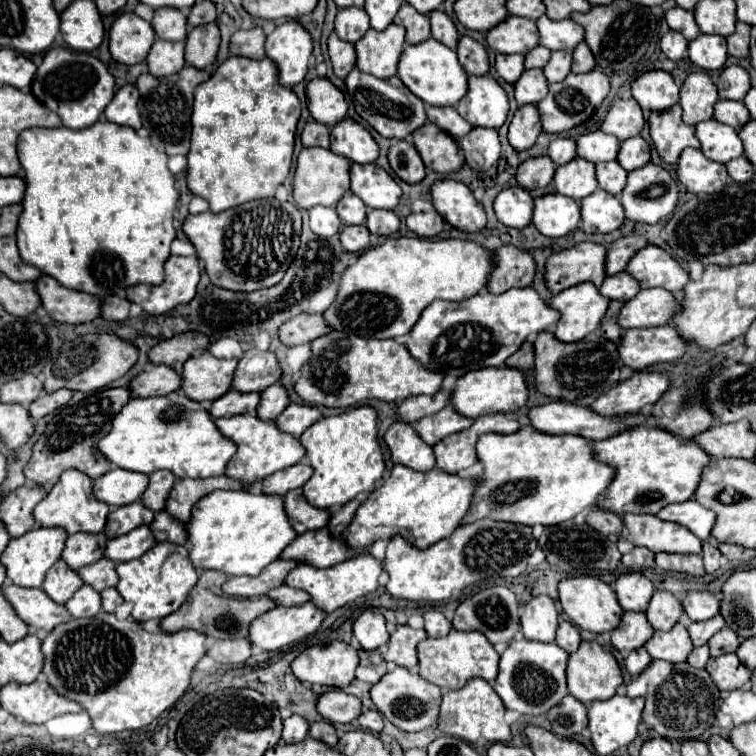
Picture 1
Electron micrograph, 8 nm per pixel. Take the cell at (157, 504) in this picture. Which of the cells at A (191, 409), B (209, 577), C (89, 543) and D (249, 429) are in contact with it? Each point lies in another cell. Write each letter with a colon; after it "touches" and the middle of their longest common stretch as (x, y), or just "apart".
A: touches (166, 471)
B: apart
C: apart
D: apart

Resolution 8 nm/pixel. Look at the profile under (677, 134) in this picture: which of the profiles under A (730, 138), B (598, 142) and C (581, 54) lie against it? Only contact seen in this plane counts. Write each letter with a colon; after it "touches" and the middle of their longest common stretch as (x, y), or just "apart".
A: touches (697, 137)
B: apart
C: apart

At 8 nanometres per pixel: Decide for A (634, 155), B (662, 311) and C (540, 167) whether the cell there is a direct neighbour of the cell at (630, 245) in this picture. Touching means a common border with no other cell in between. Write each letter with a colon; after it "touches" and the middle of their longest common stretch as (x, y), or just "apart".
A: apart
B: apart
C: apart

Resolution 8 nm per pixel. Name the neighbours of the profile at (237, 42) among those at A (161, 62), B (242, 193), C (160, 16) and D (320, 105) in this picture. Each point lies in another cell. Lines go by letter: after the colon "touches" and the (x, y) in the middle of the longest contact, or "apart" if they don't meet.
A: apart
B: touches (248, 57)
C: apart
D: apart

